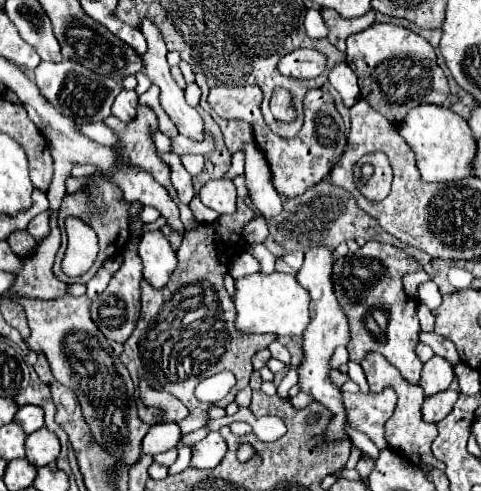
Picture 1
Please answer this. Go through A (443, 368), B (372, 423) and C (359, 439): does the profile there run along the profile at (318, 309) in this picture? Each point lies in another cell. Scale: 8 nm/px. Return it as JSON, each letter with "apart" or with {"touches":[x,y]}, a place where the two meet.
{"A":"apart","B":{"touches":[343,405]},"C":{"touches":[344,429]}}

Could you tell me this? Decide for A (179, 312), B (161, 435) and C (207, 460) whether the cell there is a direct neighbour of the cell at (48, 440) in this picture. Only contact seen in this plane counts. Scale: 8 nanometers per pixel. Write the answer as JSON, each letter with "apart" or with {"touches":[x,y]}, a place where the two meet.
{"A":"apart","B":"apart","C":"apart"}

